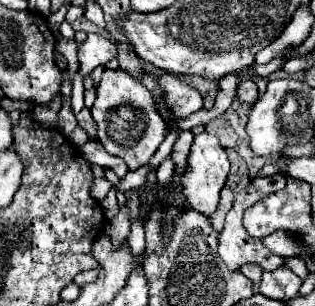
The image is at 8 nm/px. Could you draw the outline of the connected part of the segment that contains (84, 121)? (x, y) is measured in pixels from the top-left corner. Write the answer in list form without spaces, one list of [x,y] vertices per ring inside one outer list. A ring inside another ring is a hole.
[[[87,107],[77,113],[77,123],[79,123],[79,127],[83,127],[91,135],[91,139],[95,139],[95,121],[93,121],[93,117],[91,117]]]

